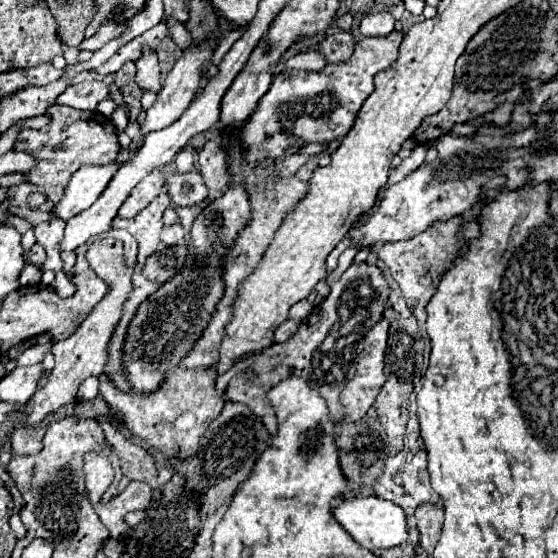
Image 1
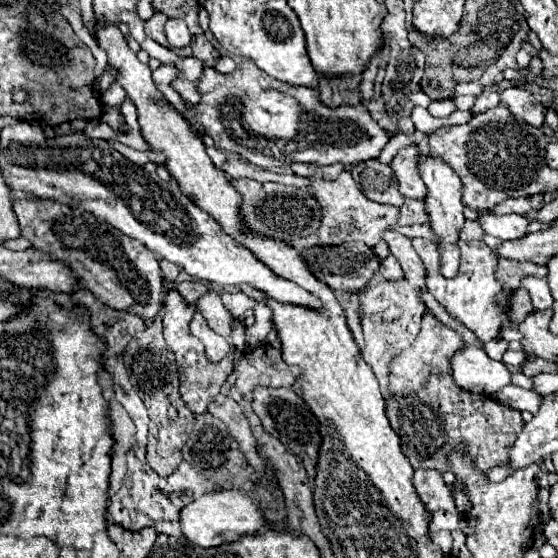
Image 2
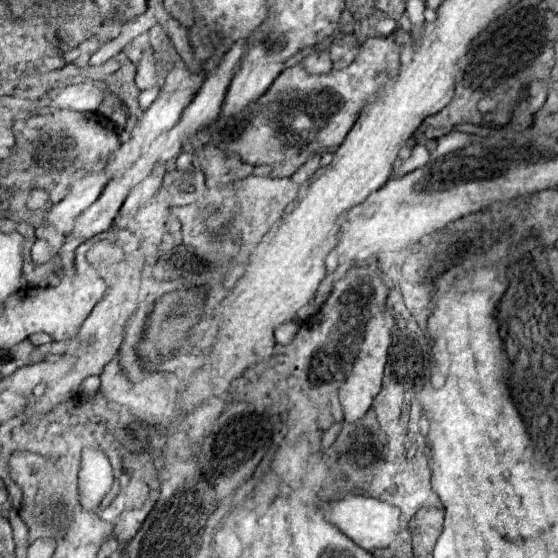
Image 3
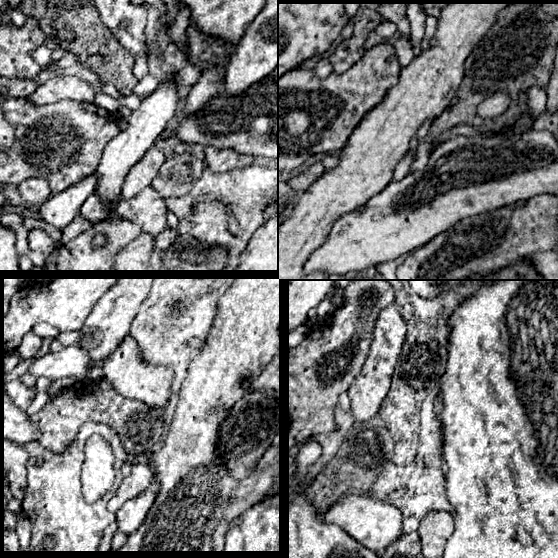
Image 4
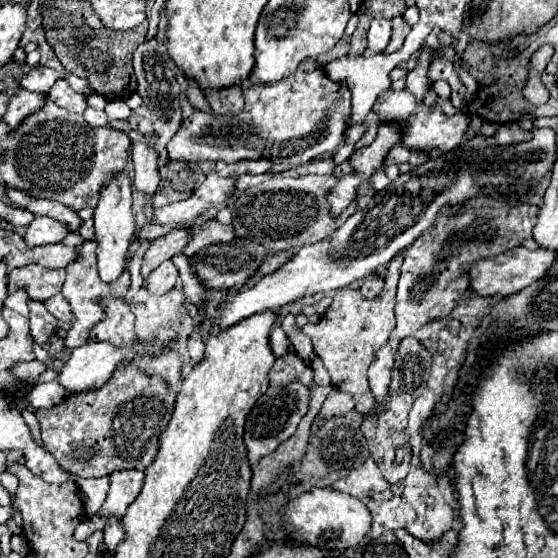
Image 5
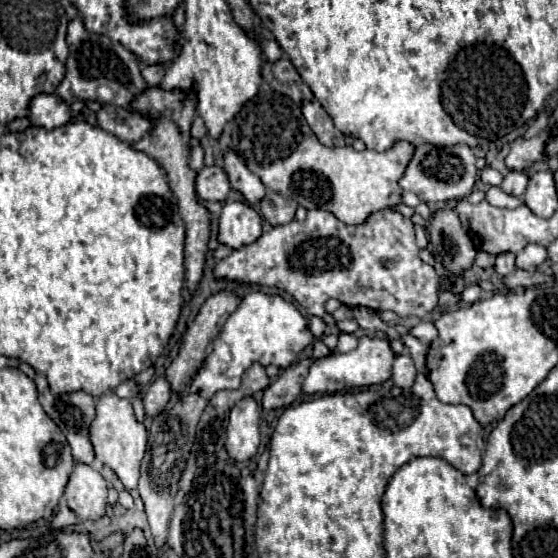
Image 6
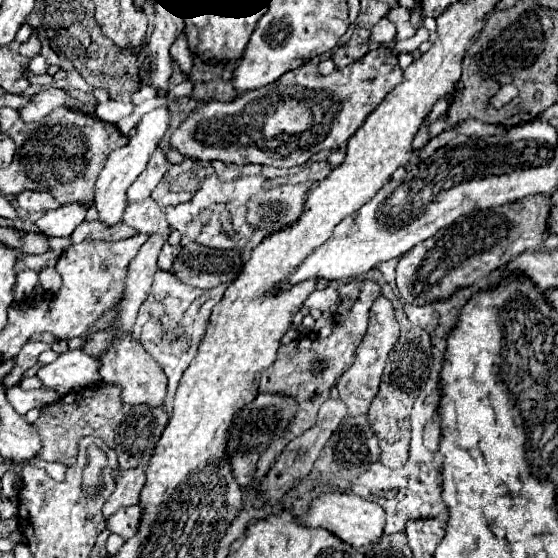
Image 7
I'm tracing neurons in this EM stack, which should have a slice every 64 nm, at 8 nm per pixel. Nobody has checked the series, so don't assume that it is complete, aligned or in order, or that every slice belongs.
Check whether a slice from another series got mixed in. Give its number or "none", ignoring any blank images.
6

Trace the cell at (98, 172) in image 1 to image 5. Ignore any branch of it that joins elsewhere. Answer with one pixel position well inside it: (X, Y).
(42, 232)

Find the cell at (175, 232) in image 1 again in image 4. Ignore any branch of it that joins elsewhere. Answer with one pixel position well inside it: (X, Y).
(166, 238)

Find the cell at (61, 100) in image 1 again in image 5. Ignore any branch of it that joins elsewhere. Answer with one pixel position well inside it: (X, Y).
(24, 103)

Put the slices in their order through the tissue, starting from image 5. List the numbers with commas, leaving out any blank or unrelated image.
5, 2, 7, 4, 3, 1

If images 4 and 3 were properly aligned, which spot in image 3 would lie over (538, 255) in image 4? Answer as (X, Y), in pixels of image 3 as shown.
(538, 252)

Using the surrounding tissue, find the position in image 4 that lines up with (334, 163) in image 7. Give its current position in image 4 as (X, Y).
(334, 166)

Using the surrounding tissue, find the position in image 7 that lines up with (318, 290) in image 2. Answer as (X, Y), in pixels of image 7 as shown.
(239, 290)

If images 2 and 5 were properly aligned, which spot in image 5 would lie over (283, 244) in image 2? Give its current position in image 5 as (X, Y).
(274, 244)

